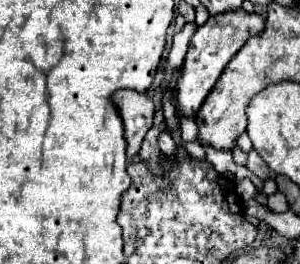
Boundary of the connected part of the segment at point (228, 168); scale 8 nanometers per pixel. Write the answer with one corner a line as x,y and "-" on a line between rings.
205,149
207,151
207,161
215,167
215,171
219,171
221,175
229,177
229,179
243,179
243,177
249,177
257,187
258,192
261,192
263,186
263,180
255,177
247,167
241,167
233,161
231,157
231,151
219,151
219,149

